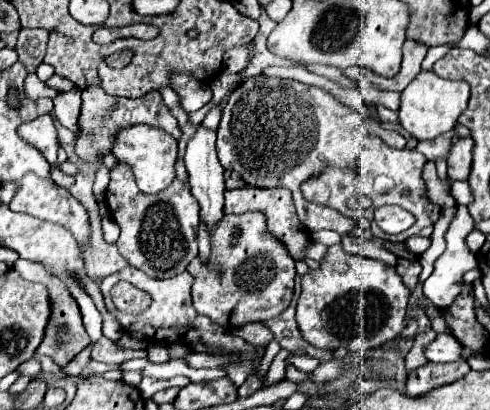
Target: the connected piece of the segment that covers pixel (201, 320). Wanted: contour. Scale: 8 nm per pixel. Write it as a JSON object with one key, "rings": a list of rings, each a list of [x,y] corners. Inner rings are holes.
{"rings":[[[127,266],[115,274],[109,274],[105,278],[101,278],[101,292],[103,292],[103,298],[105,298],[105,306],[107,306],[107,312],[113,314],[117,318],[117,322],[121,324],[121,330],[125,332],[139,332],[143,334],[145,338],[151,340],[151,328],[153,330],[171,330],[171,328],[177,328],[177,334],[183,334],[185,336],[179,336],[179,340],[187,340],[189,344],[193,342],[203,342],[207,348],[211,350],[217,350],[217,352],[239,352],[239,354],[255,354],[259,360],[265,356],[265,346],[255,346],[255,344],[249,344],[245,342],[243,338],[231,334],[227,328],[219,326],[219,324],[213,324],[209,318],[205,316],[199,316],[193,308],[193,302],[191,302],[191,286],[193,286],[193,276],[189,272],[183,272],[183,274],[177,274],[173,278],[167,278],[167,280],[155,280],[155,278],[149,278],[147,274],[143,274],[141,270],[133,268],[133,266]],[[119,280],[127,280],[127,282],[135,282],[135,286],[139,286],[141,290],[147,290],[151,296],[153,296],[153,304],[147,312],[139,314],[139,316],[127,316],[127,314],[119,314],[111,302],[111,286]]]}

